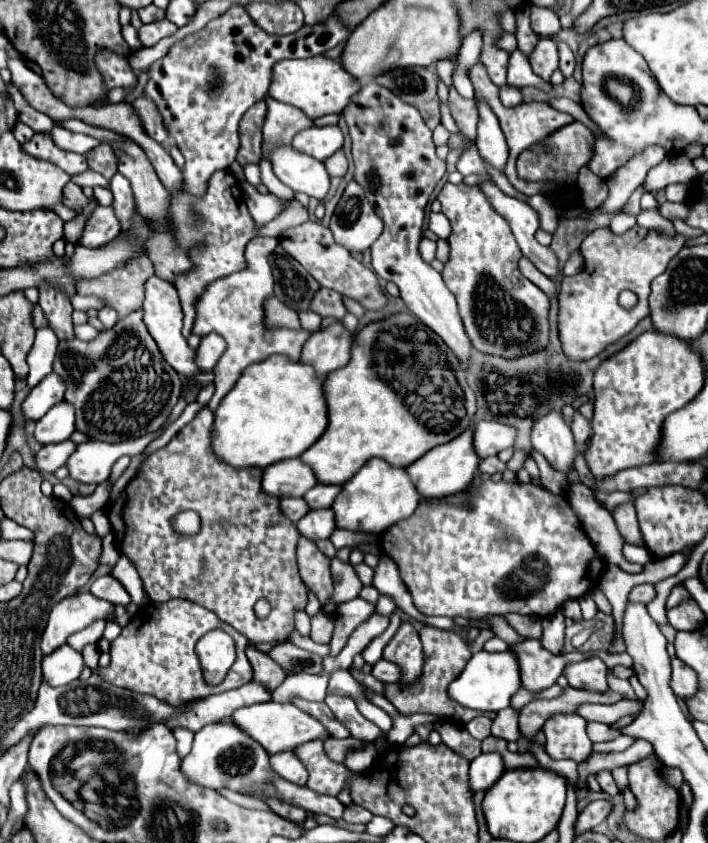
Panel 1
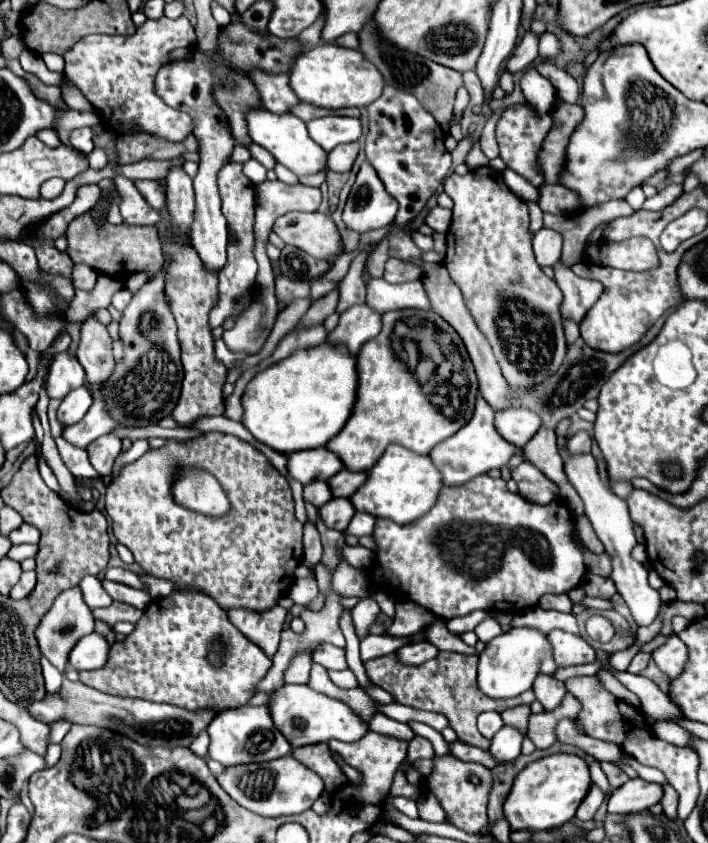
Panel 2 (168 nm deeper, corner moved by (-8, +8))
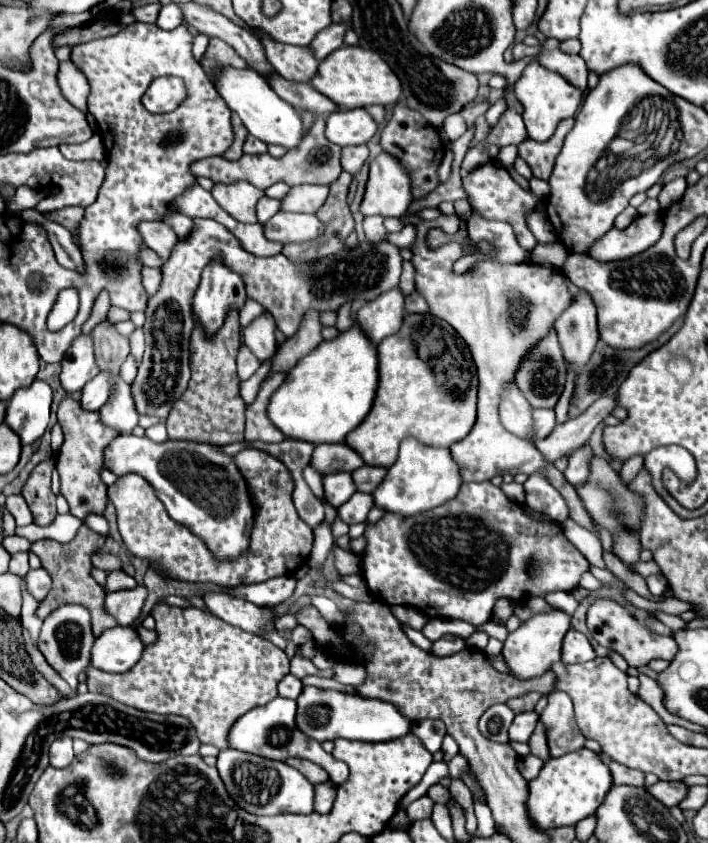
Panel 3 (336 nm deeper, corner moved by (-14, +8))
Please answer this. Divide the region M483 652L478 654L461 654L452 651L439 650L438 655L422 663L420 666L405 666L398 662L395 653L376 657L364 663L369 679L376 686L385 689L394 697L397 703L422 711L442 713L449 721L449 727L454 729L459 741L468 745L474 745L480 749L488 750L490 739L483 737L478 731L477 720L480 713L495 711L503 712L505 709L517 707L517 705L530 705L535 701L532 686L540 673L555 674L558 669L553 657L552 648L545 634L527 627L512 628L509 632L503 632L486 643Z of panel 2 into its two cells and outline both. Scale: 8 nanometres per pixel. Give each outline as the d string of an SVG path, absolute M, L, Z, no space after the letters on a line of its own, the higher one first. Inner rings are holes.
M527 627L512 628L486 643L483 652L478 653L477 686L482 694L492 699L517 698L532 689L540 673L555 674L558 669L552 648L545 634Z
M439 650L435 658L420 666L405 666L398 662L395 653L371 659L365 662L364 666L372 683L388 691L397 703L422 711L442 713L447 717L449 727L454 729L459 741L488 750L490 739L483 737L478 731L478 715L488 711L503 712L517 705L530 705L536 698L532 689L517 698L507 699L492 699L482 694L477 686L477 664L478 654Z

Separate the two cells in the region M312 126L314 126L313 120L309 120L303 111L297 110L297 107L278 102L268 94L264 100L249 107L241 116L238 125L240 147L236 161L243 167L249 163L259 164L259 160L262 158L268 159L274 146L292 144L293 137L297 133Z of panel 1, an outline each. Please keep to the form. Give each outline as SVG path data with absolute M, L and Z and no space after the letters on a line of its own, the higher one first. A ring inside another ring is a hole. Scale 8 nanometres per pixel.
M269 94L264 97L264 101L267 116L262 130L262 158L268 159L274 146L292 144L297 133L314 126L314 123L303 111L297 110L297 107L278 102Z
M264 100L249 107L241 116L238 125L240 147L236 161L243 167L249 163L259 164L259 160L262 159L262 130L265 116L267 116L267 105Z

